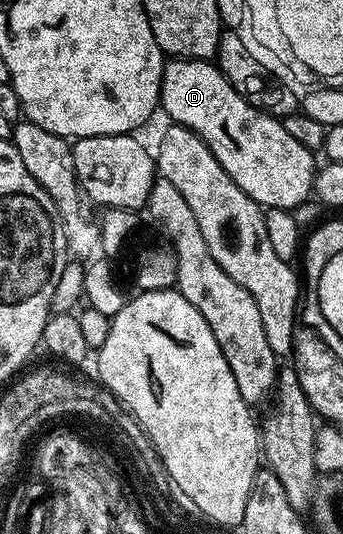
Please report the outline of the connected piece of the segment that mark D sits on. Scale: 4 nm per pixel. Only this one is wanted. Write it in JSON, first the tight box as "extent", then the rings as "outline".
{"extent":[159,60,315,211],"outline":[[[166,60],[165,70],[161,76],[159,105],[163,113],[165,109],[170,122],[182,125],[192,133],[198,133],[205,140],[215,159],[219,159],[223,171],[227,171],[233,182],[258,205],[265,209],[291,211],[296,205],[310,200],[315,189],[314,150],[303,147],[296,139],[291,139],[291,135],[287,135],[284,124],[278,118],[270,117],[241,98],[216,64],[208,60]]]}

